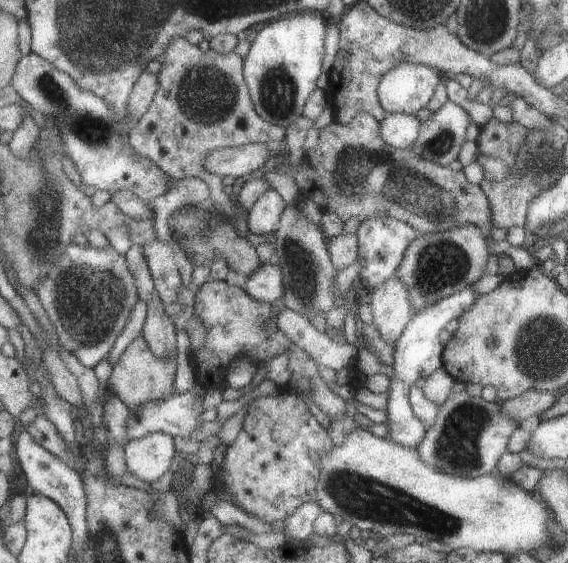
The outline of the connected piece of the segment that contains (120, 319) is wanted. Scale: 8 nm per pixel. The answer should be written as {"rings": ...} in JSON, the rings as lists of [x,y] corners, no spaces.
{"rings":[[[71,244],[60,262],[56,263],[34,291],[54,326],[61,346],[75,355],[81,364],[92,369],[107,358],[119,334],[127,326],[133,306],[140,299],[136,280],[126,263],[126,256],[116,252],[109,245],[106,249],[98,249],[91,244],[86,245],[86,248]]]}

